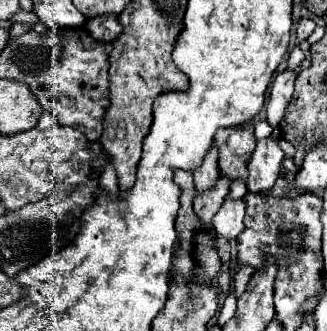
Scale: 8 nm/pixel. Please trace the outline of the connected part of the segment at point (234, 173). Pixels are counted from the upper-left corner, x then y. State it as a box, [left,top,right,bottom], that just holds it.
[214,124,256,180]

